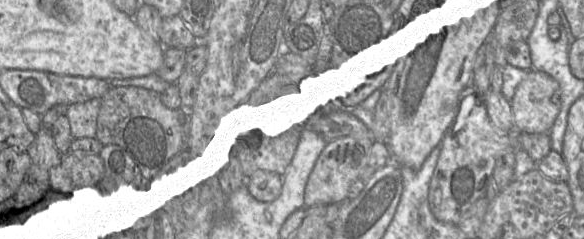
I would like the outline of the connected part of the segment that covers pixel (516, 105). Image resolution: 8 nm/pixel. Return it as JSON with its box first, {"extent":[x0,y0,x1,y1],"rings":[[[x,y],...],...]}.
{"extent":[510,69,560,132],"rings":[[[530,69],[510,100],[512,127],[520,132],[549,132],[560,111],[559,85],[546,72]]]}

